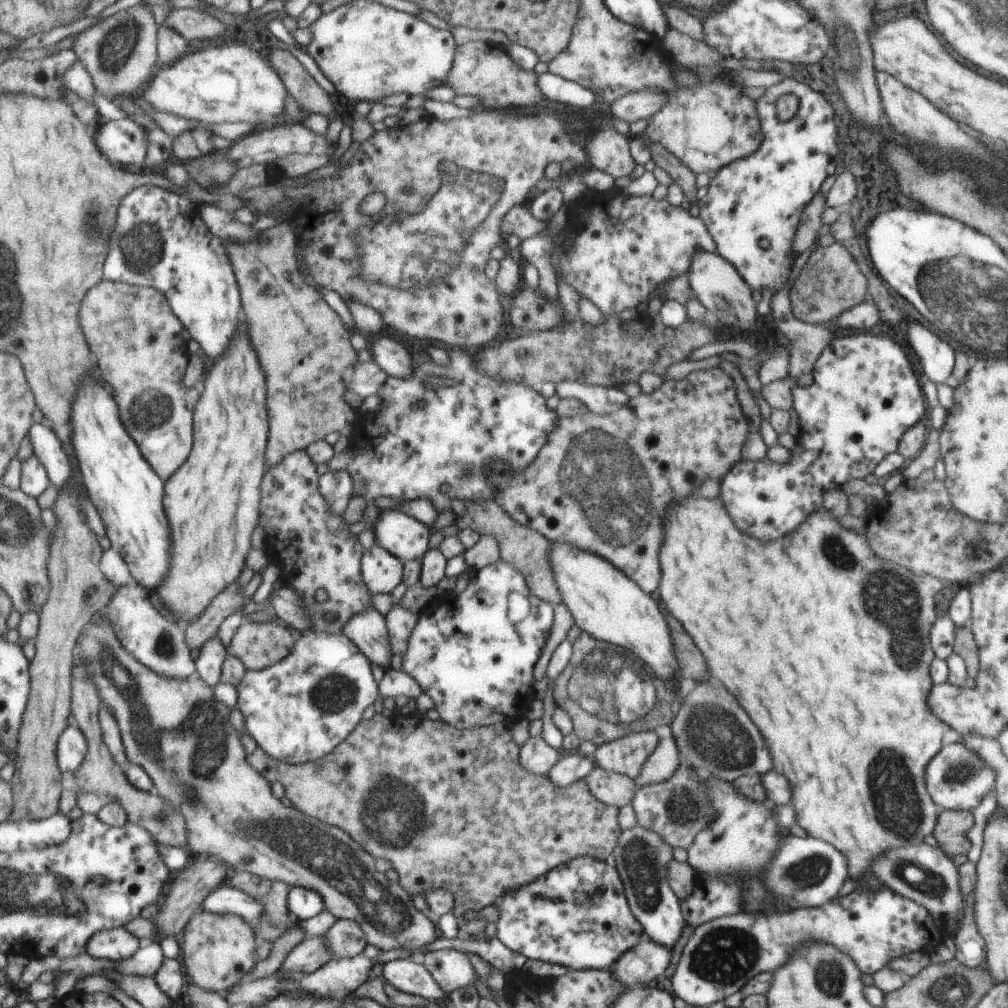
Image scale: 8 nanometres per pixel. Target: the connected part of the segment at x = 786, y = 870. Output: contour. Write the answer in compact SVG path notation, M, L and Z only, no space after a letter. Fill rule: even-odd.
M785 836L776 858L763 874L765 886L777 894L777 906L783 910L825 905L837 896L847 876L847 860L833 846L811 836ZM795 896L795 898L793 898Z

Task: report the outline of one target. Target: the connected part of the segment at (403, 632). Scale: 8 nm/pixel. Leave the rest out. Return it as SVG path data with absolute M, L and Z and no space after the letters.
M393 603L385 614L385 623L388 628L389 646L392 647L393 655L399 657L405 654L408 647L408 639L419 621L419 616L413 614L403 605Z

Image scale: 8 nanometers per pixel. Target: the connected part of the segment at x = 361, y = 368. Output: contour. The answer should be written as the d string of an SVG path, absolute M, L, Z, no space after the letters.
M369 361L357 362L349 366L343 378L347 390L364 399L376 395L388 376L377 367L374 361Z

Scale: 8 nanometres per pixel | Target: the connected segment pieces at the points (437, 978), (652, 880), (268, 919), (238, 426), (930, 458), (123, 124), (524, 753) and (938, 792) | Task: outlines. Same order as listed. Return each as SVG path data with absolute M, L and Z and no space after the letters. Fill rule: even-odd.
M457 950L425 952L422 966L444 994L467 988L476 982L477 976L467 954Z
M639 824L620 832L616 849L610 857L617 870L621 870L621 882L625 882L625 898L629 898L633 914L637 914L637 922L645 926L645 935L654 944L669 949L676 945L687 925L679 897L668 886L668 865L672 858L669 844L655 831Z
M236 871L228 884L230 887L247 892L265 906L263 920L252 926L256 934L264 940L273 943L296 925L297 919L288 908L291 888L285 882L260 878L246 871Z
M242 325L242 330L232 339L235 346L227 350L225 358L221 356L219 362L209 363L209 376L206 374L204 380L205 392L197 404L197 442L193 446L193 454L189 456L189 462L185 462L185 466L181 466L181 470L166 481L164 504L172 523L173 564L168 580L156 590L156 594L182 625L197 621L225 588L237 582L252 550L251 534L260 524L263 478L269 470L266 451L271 430L267 380L260 355L257 358L257 350L253 350L249 338L252 336L248 334L246 325Z
M928 429L925 444L916 458L913 458L906 468L900 470L899 473L905 480L917 478L922 473L932 471L937 460L942 458L942 448L938 442L938 432Z
M127 117L108 121L94 133L97 147L113 165L141 170L152 145L145 126Z
M540 736L529 737L520 749L520 764L530 774L547 775L559 760L559 752L548 746Z
M961 743L945 746L933 762L929 762L929 770L925 770L925 782L929 782L929 794L941 809L971 812L980 805L985 794L995 790L996 772L985 766L983 760L973 754Z

